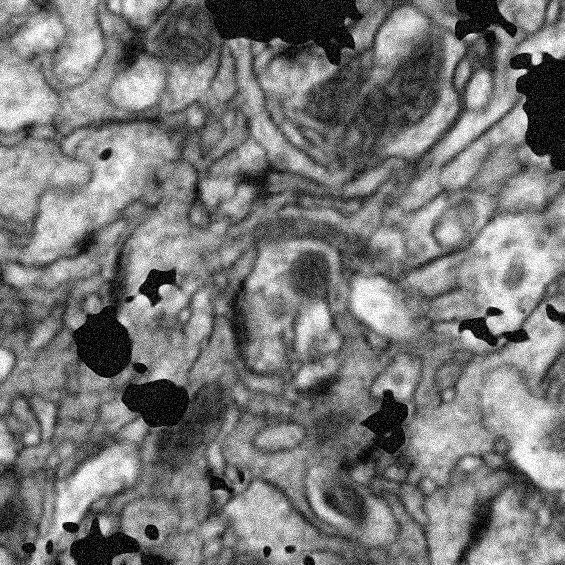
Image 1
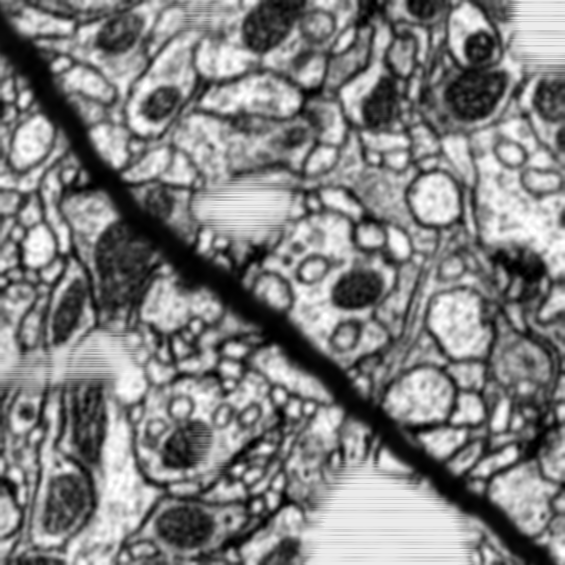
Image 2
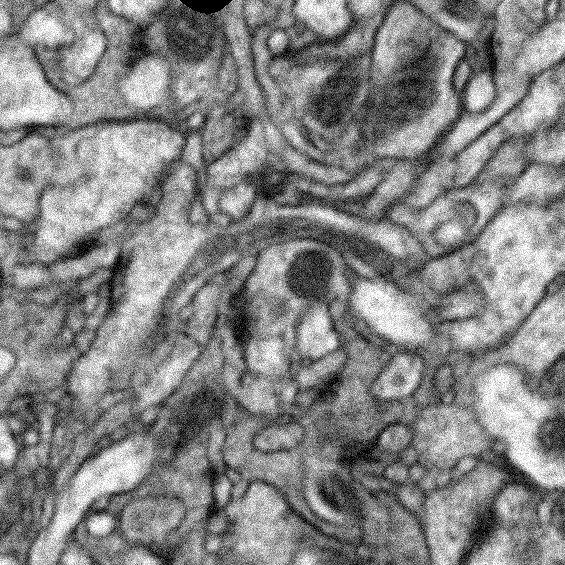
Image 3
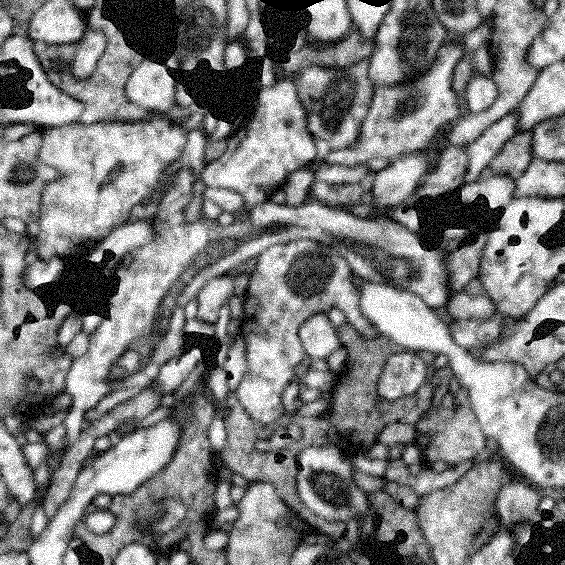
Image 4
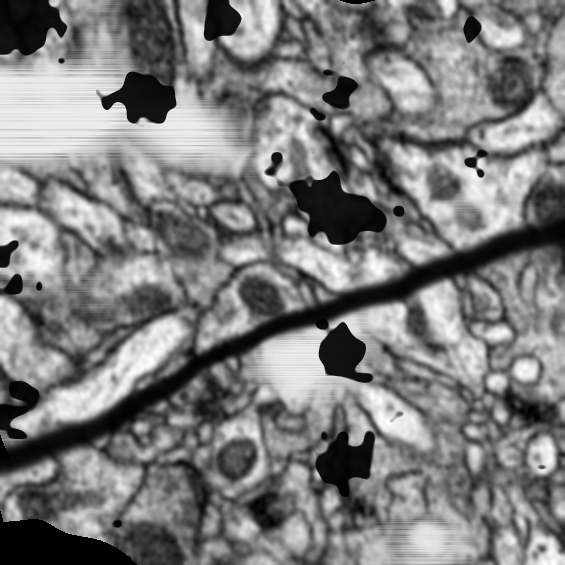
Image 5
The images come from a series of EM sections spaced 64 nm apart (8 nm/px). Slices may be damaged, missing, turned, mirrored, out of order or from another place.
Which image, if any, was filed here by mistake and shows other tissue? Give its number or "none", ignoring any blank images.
2

